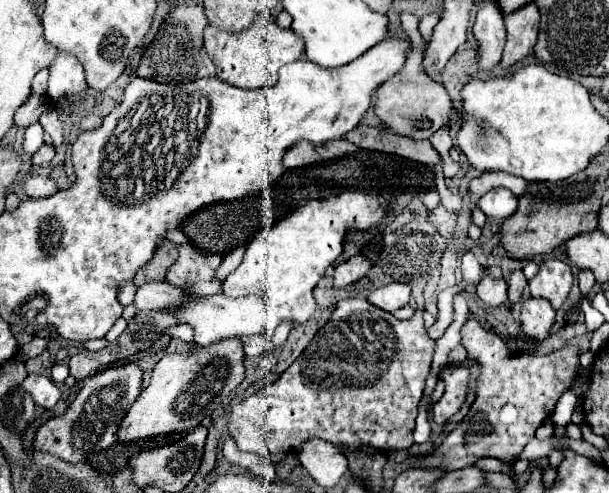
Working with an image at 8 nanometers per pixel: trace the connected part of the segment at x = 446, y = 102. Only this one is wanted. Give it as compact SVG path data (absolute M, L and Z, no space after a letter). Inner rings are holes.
M414 48L408 54L406 64L402 70L388 78L378 90L374 100L374 112L382 118L382 122L400 136L410 136L416 140L428 140L436 130L442 126L452 126L454 122L464 122L466 114L458 108L454 108L452 98L448 96L446 88L438 82L432 82L422 70L420 70L422 50Z

